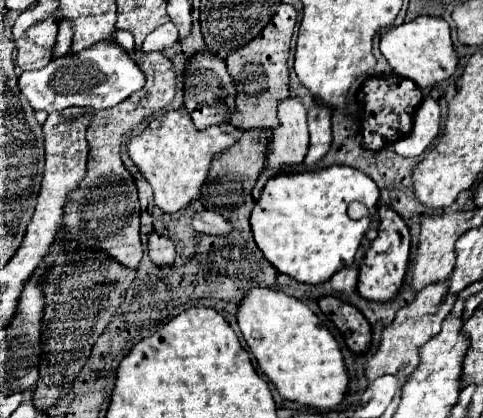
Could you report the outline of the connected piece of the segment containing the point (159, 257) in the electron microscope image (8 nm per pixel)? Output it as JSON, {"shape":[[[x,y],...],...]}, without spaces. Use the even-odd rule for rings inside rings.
{"shape":[[[151,234],[147,250],[149,250],[151,262],[157,266],[171,266],[175,262],[175,246],[169,238],[163,238],[159,234]]]}

